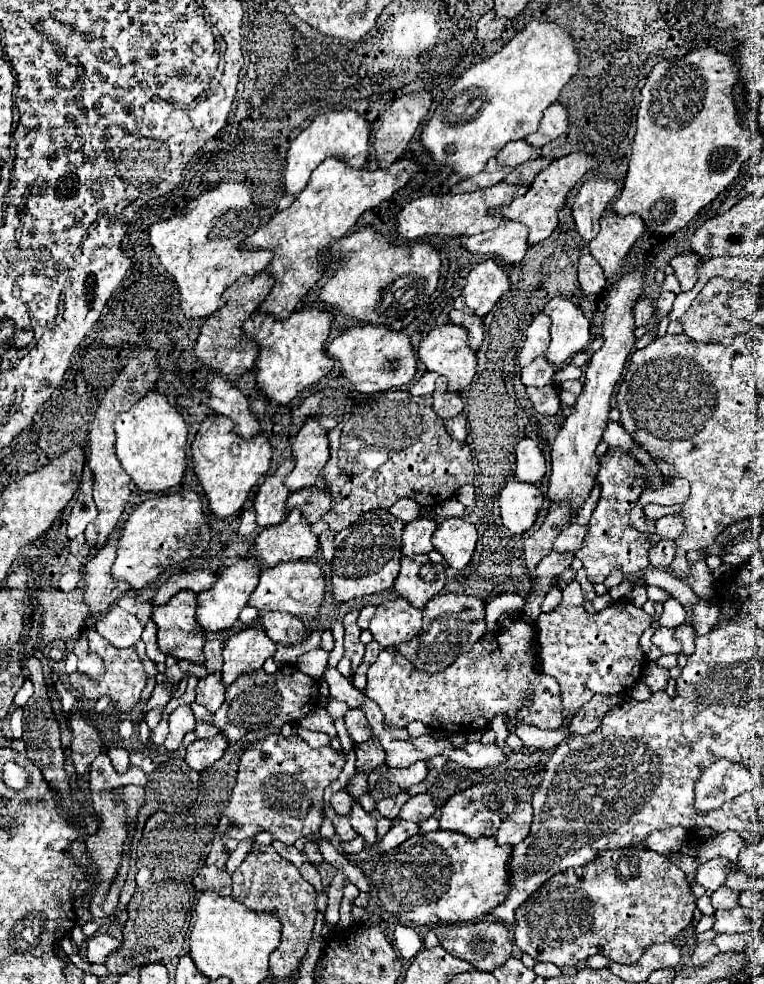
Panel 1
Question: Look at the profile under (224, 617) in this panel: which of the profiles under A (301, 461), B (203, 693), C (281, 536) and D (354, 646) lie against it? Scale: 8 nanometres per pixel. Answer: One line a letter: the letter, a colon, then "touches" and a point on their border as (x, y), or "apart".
A: apart
B: apart
C: touches (258, 561)
D: apart

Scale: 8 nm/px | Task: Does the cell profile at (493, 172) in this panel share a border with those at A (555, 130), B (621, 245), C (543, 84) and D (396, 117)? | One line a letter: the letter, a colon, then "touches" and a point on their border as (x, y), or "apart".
A: apart
B: apart
C: touches (480, 171)
D: apart

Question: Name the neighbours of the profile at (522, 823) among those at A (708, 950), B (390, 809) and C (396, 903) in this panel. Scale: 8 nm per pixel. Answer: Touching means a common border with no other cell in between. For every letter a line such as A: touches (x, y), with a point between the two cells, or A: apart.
A: apart
B: apart
C: touches (501, 844)

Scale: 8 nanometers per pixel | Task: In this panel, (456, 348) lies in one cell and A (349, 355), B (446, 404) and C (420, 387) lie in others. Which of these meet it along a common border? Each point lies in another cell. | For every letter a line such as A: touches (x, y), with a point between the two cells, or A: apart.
A: touches (416, 355)
B: touches (447, 384)
C: touches (434, 371)

